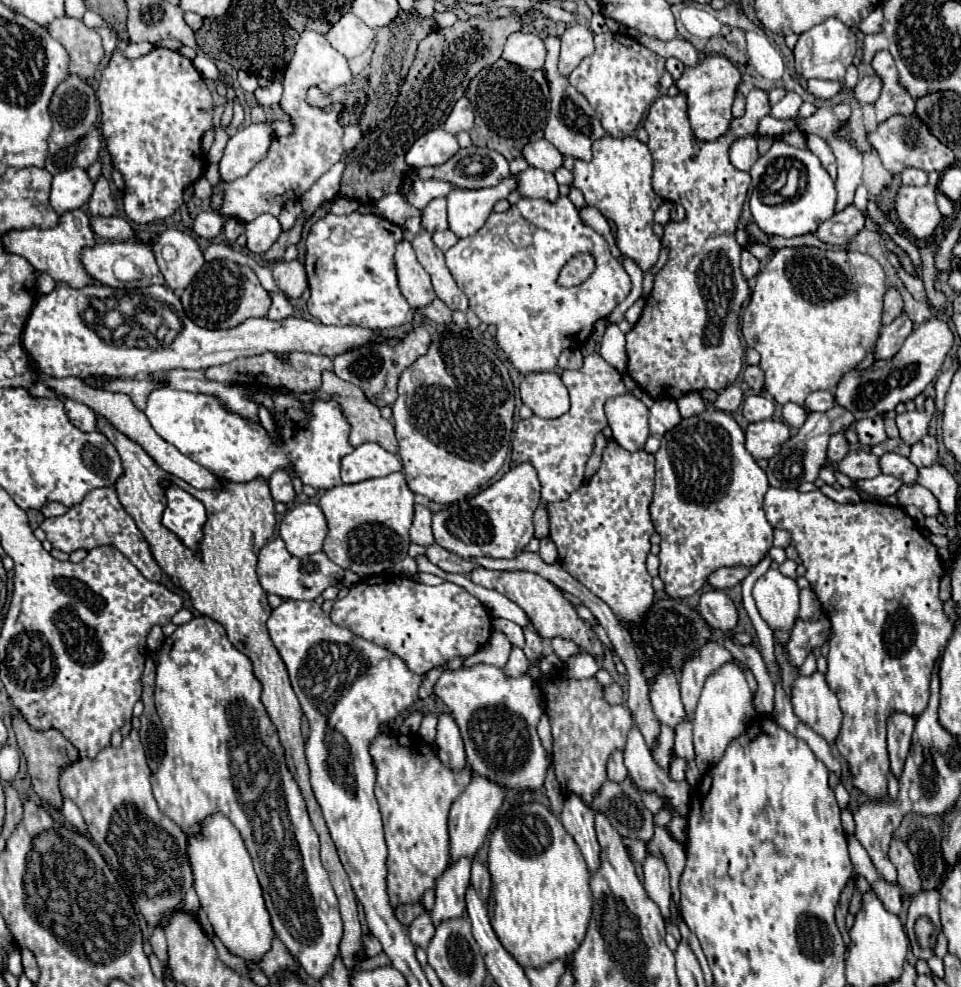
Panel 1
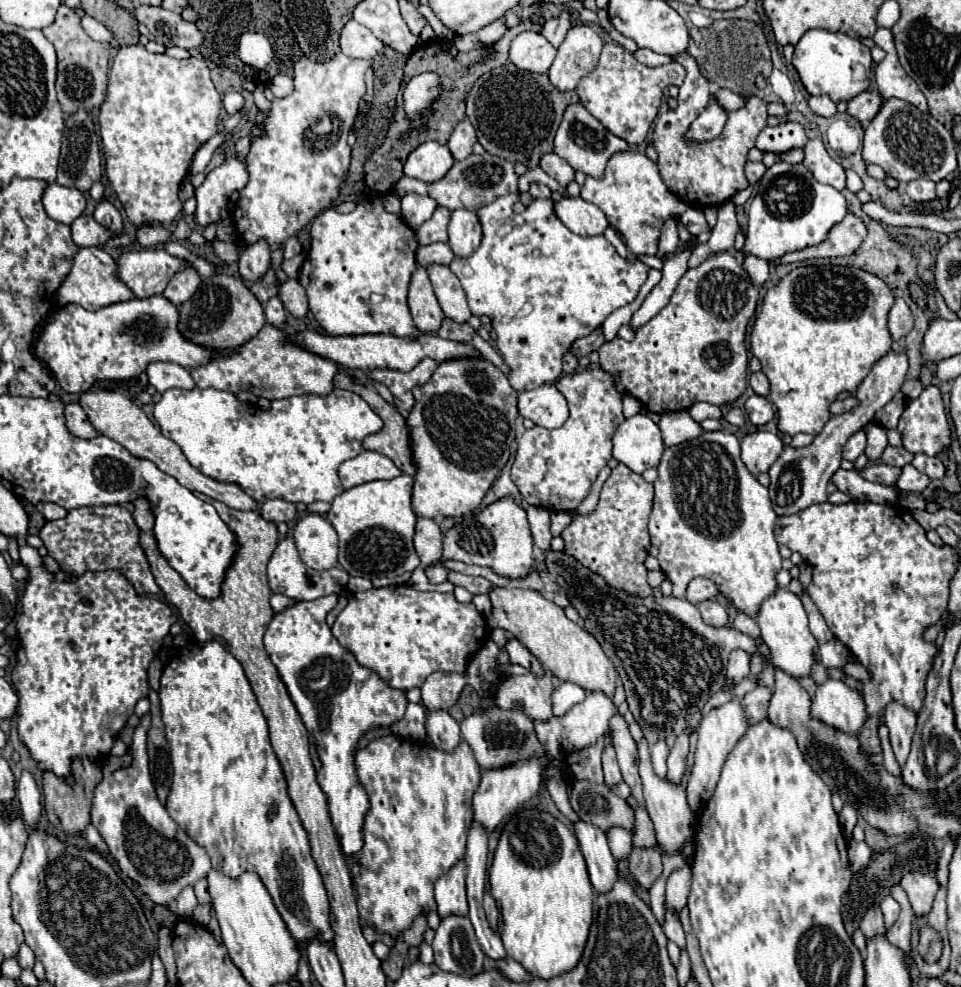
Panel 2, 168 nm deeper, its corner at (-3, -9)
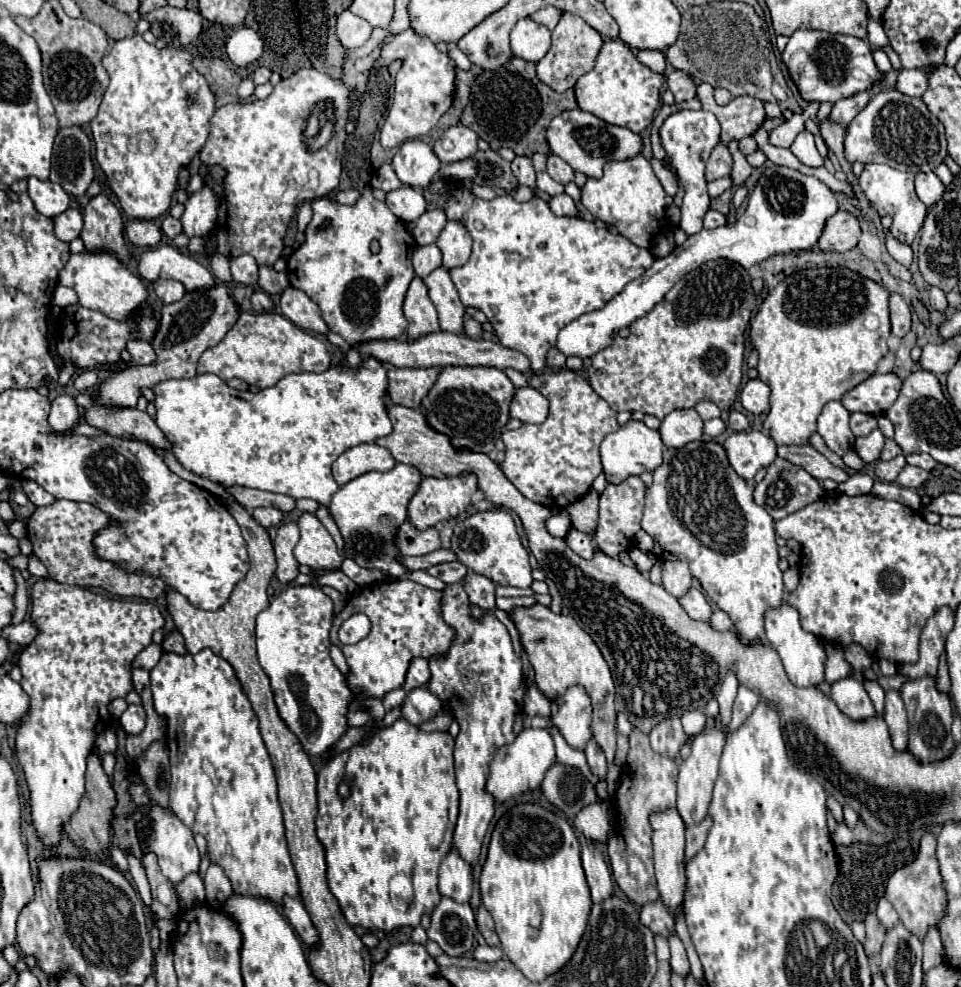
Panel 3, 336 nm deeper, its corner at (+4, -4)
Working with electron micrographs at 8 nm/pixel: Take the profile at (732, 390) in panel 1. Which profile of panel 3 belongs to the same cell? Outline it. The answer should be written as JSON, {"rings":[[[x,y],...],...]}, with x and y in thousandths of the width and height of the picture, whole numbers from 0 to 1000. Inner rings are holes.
{"rings":[[[760,416],[760,422],[758,422],[758,431],[762,437],[776,437],[780,431],[778,431],[778,425],[768,418],[768,416]]]}

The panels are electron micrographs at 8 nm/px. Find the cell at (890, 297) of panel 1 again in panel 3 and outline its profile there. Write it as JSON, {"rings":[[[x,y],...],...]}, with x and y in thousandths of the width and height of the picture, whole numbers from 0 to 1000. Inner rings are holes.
{"rings":[[[926,299],[926,325],[928,339],[941,341],[947,335],[947,311],[937,299]]]}

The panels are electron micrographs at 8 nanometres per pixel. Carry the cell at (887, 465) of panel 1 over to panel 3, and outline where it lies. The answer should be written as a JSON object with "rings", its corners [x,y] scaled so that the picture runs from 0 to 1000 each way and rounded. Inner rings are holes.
{"rings":[[[943,471],[943,473],[939,475],[939,479],[934,481],[934,485],[932,485],[934,491],[945,493],[945,495],[955,495],[955,493],[959,493],[964,487],[966,487],[966,477],[957,475],[957,473],[949,473],[949,471]]]}

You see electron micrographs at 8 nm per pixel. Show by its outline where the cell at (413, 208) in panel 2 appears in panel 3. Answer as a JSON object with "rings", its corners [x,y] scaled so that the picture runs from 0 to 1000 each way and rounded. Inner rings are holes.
{"rings":[[[416,189],[402,196],[402,208],[418,224],[433,224],[443,214],[443,202],[439,194],[429,189]]]}

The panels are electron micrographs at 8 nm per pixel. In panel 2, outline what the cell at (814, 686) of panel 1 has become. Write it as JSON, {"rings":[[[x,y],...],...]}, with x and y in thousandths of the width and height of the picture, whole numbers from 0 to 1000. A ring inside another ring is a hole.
{"rings":[[[861,689],[850,695],[844,707],[844,727],[890,746],[902,729],[902,721],[894,701],[881,697],[875,689]]]}

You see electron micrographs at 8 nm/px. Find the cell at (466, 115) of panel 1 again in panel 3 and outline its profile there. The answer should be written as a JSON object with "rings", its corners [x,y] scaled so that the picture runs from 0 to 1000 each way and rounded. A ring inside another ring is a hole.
{"rings":[[[472,127],[450,147],[450,153],[462,167],[466,167],[491,159],[497,153],[495,145],[497,137],[491,131],[483,127]]]}

